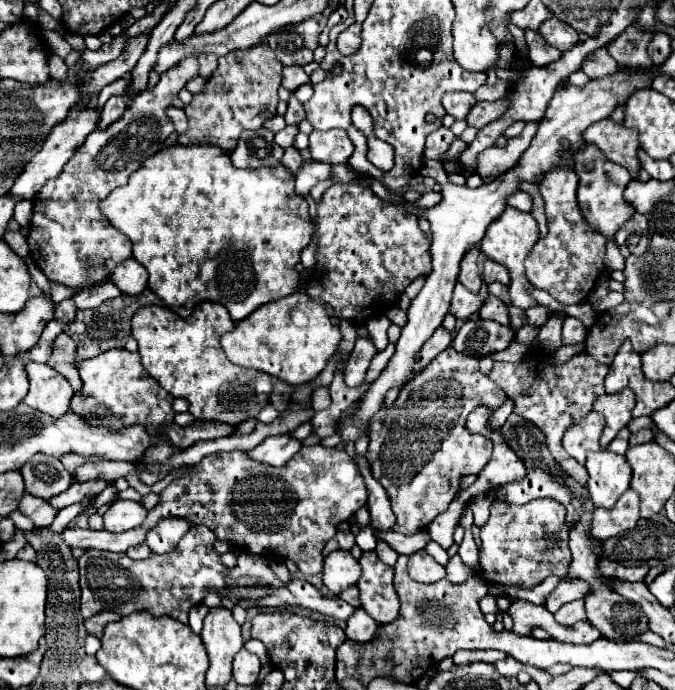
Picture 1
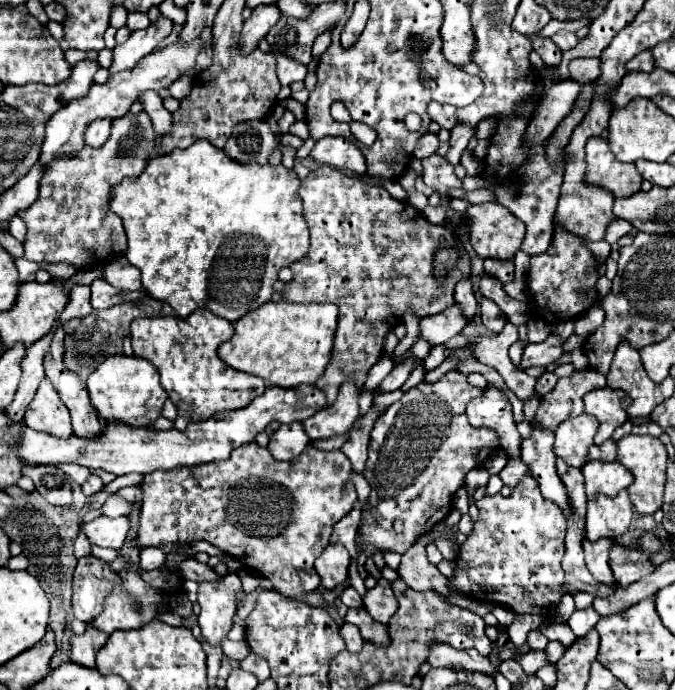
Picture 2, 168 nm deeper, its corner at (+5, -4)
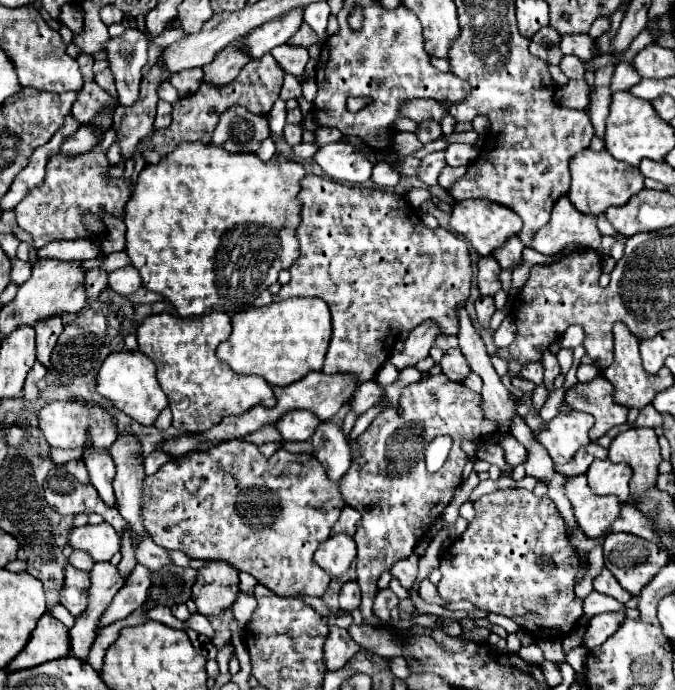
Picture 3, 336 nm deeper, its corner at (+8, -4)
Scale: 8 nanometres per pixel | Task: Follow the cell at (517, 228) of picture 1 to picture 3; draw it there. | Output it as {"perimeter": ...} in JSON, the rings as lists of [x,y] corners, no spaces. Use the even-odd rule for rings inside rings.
{"perimeter":[[[462,200],[452,208],[450,228],[452,232],[466,238],[480,256],[490,256],[496,248],[500,248],[506,240],[522,230],[522,220],[510,208],[504,208],[502,204],[494,204],[490,200]]]}

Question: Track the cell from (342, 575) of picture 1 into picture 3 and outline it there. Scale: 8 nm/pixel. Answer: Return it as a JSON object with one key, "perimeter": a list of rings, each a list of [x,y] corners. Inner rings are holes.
{"perimeter":[[[346,534],[330,536],[314,552],[314,562],[330,576],[342,576],[356,558],[354,540]]]}

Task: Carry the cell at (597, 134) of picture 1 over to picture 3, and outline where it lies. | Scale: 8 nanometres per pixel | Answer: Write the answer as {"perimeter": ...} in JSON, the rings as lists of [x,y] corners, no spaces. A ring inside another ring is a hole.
{"perimeter":[[[584,148],[570,160],[570,172],[572,184],[568,198],[584,214],[602,214],[610,206],[624,206],[634,194],[644,188],[644,176],[640,174],[640,170],[626,166],[626,162],[610,158],[606,150],[594,152],[592,148]]]}

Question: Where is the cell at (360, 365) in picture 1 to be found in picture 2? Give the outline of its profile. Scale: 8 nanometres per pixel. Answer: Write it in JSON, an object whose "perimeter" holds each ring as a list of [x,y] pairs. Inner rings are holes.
{"perimeter":[[[347,380],[341,386],[339,398],[333,406],[317,412],[315,416],[311,416],[303,422],[307,436],[311,440],[319,440],[319,438],[331,438],[331,436],[347,434],[351,430],[355,418],[359,416],[357,396],[359,396],[357,386],[353,384],[353,380]]]}

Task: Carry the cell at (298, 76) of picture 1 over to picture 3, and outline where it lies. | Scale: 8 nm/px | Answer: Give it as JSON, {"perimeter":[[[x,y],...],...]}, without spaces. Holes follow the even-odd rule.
{"perimeter":[[[282,44],[282,46],[276,46],[270,54],[278,62],[278,66],[292,76],[300,76],[308,64],[308,50],[302,50],[298,46]]]}

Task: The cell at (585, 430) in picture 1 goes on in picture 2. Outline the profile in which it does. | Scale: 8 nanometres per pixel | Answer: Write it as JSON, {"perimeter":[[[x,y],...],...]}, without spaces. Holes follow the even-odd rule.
{"perimeter":[[[581,414],[577,418],[561,422],[555,430],[553,452],[563,458],[569,466],[581,468],[587,458],[587,450],[593,444],[593,436],[599,428],[597,418],[589,414]]]}

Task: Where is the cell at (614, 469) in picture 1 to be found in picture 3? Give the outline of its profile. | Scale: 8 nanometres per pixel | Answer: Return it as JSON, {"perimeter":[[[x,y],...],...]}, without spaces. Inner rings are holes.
{"perimeter":[[[594,460],[586,476],[594,494],[614,494],[620,498],[620,502],[628,500],[628,482],[632,476],[630,466],[614,464],[610,460]]]}

